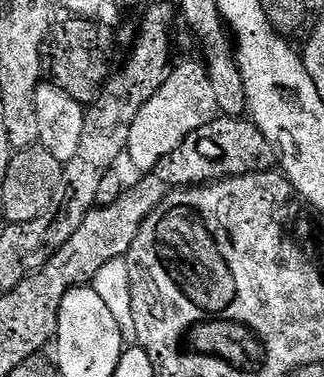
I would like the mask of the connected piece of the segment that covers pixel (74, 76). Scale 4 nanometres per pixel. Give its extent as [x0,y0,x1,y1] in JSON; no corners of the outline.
[47,17,115,104]

